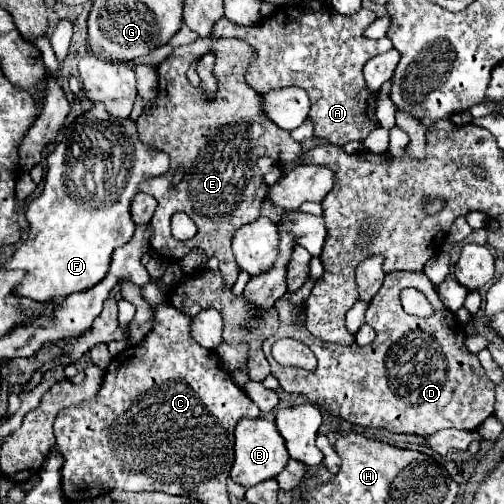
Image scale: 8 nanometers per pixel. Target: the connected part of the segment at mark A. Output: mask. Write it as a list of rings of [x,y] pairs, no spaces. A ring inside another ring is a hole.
[[[288,3],[280,5],[262,23],[252,27],[218,19],[212,27],[212,35],[214,39],[238,37],[254,49],[256,57],[246,69],[246,83],[258,93],[290,85],[306,89],[312,101],[308,119],[314,123],[314,137],[342,147],[348,141],[362,143],[368,133],[378,127],[378,119],[374,115],[378,97],[366,87],[362,69],[368,59],[392,49],[388,37],[374,41],[362,35],[376,19],[372,11],[360,9],[360,13],[354,15],[356,17],[344,17],[330,3],[324,3],[320,11],[304,11],[302,5]]]

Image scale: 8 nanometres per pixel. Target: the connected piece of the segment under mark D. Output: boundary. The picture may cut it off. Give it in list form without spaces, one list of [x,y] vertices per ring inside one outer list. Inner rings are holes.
[[[394,271],[386,275],[366,311],[366,323],[376,331],[376,339],[366,347],[356,343],[326,343],[314,339],[304,327],[296,327],[294,319],[300,307],[288,303],[288,293],[276,303],[276,309],[280,313],[280,329],[274,337],[264,341],[264,353],[272,367],[272,375],[286,393],[306,395],[312,405],[326,409],[332,417],[362,427],[384,427],[392,433],[430,435],[440,429],[474,431],[494,413],[494,383],[486,379],[478,357],[466,349],[466,331],[462,323],[442,305],[424,271]],[[406,287],[414,287],[428,297],[434,307],[432,317],[420,319],[404,313],[400,291]],[[278,337],[290,337],[308,345],[318,359],[316,371],[280,367],[270,353]]]

